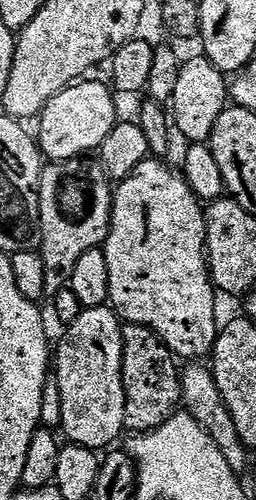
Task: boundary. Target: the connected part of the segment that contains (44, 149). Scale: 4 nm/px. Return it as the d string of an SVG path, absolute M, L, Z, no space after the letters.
M81 79L67 85L62 92L54 95L54 99L50 99L50 103L46 103L46 107L40 112L38 144L41 154L49 162L74 161L91 154L88 153L91 149L92 152L99 150L106 135L110 135L110 131L118 124L115 101L117 98L113 90L100 81L88 80L92 79Z

